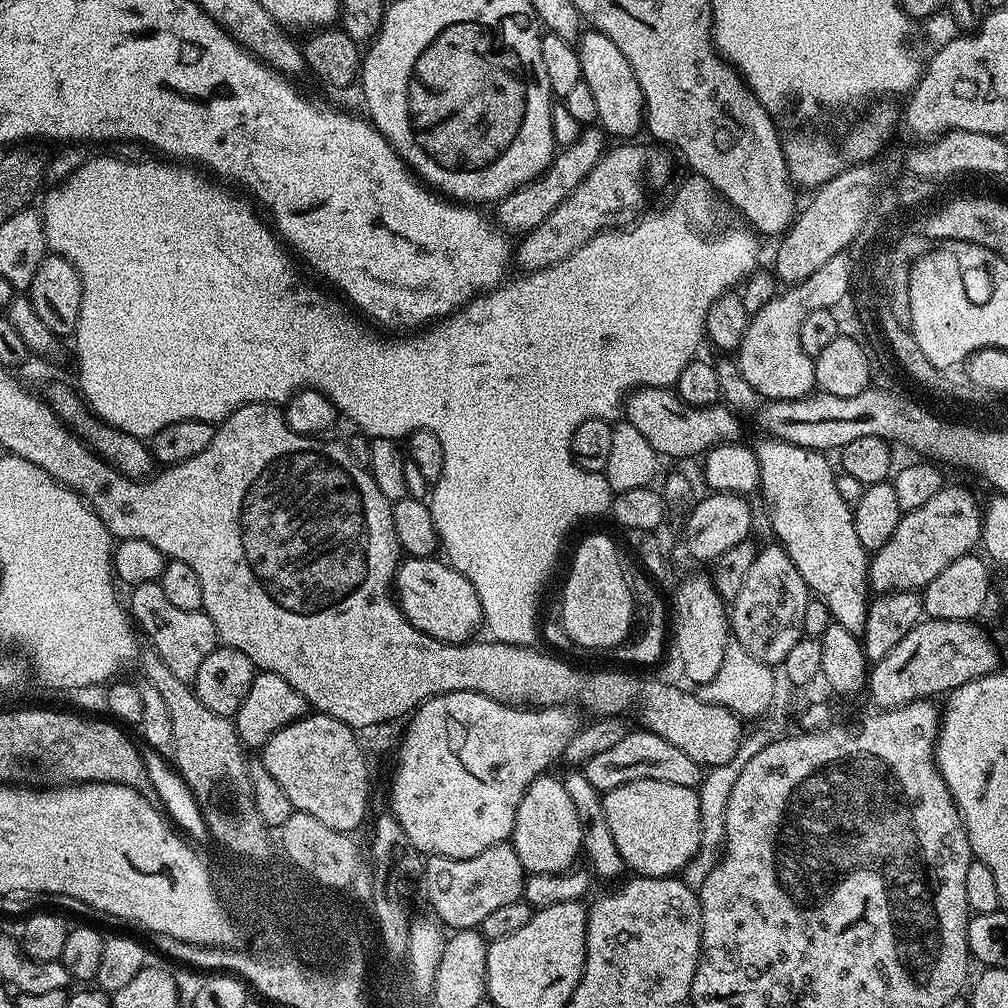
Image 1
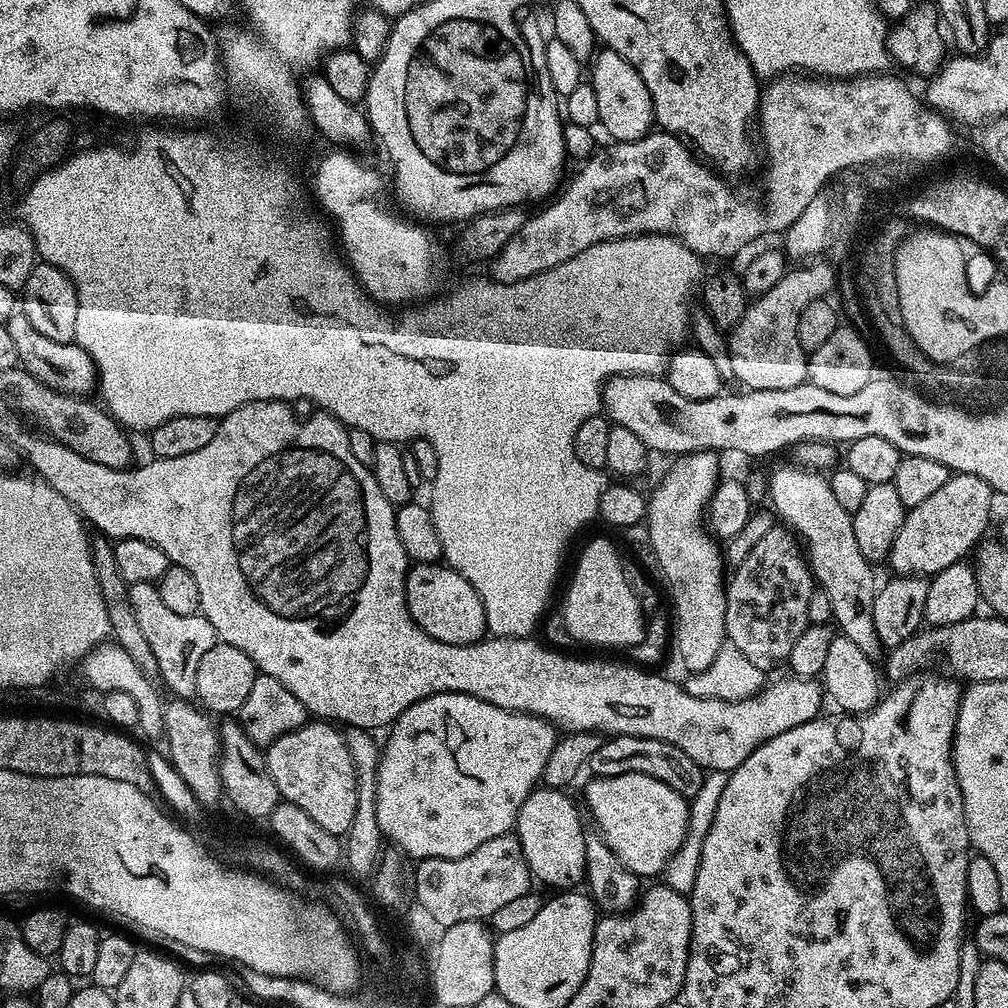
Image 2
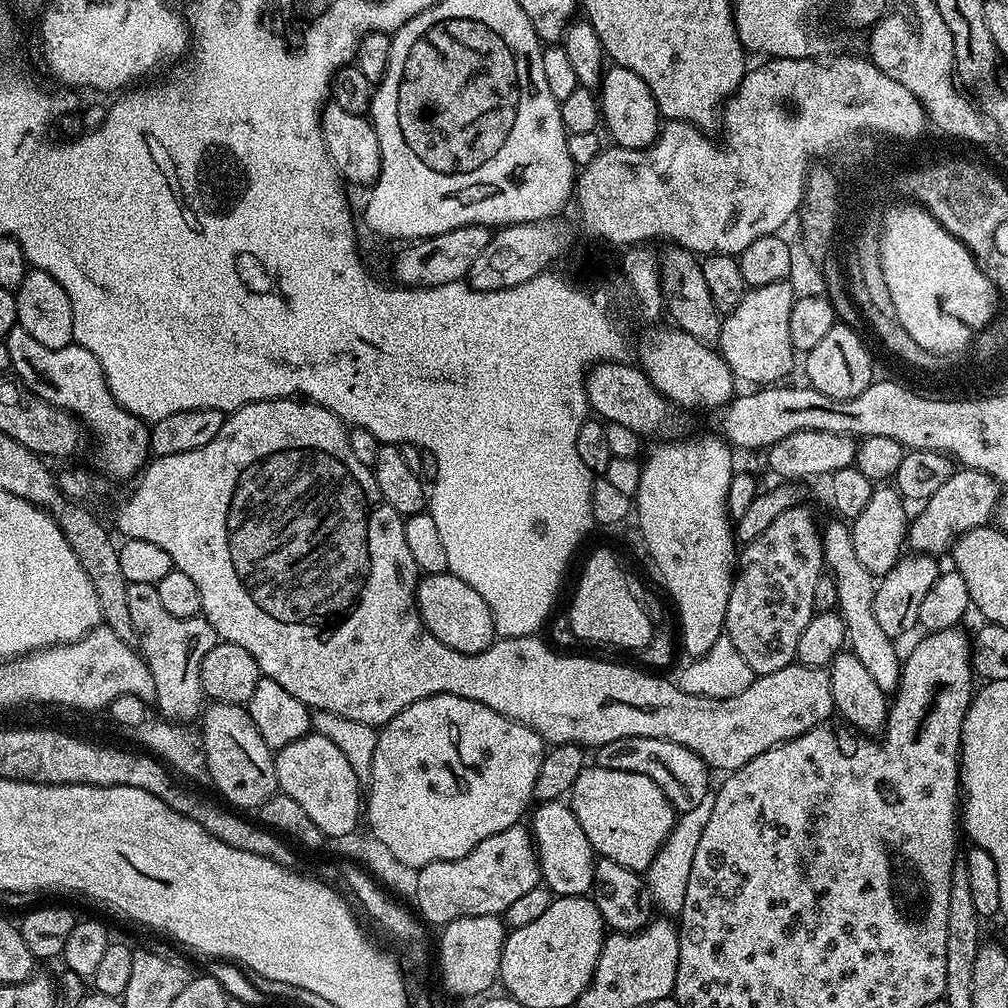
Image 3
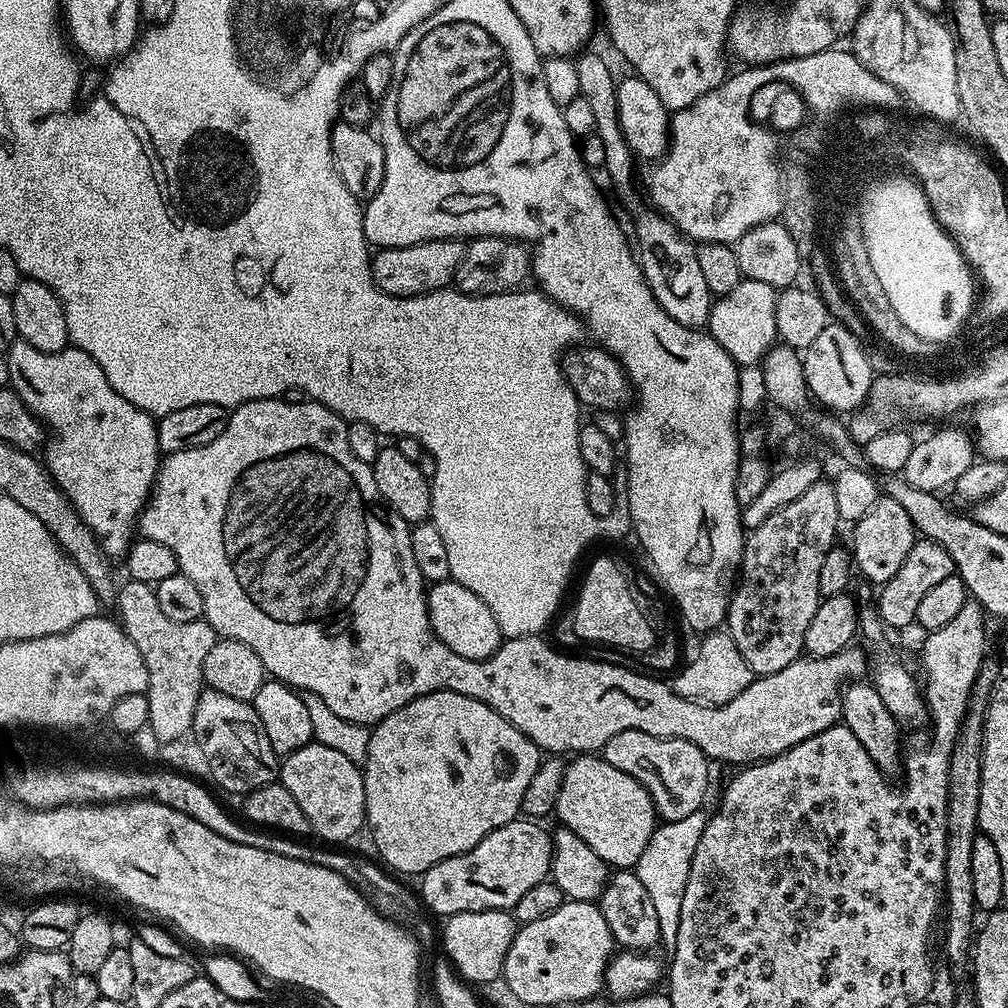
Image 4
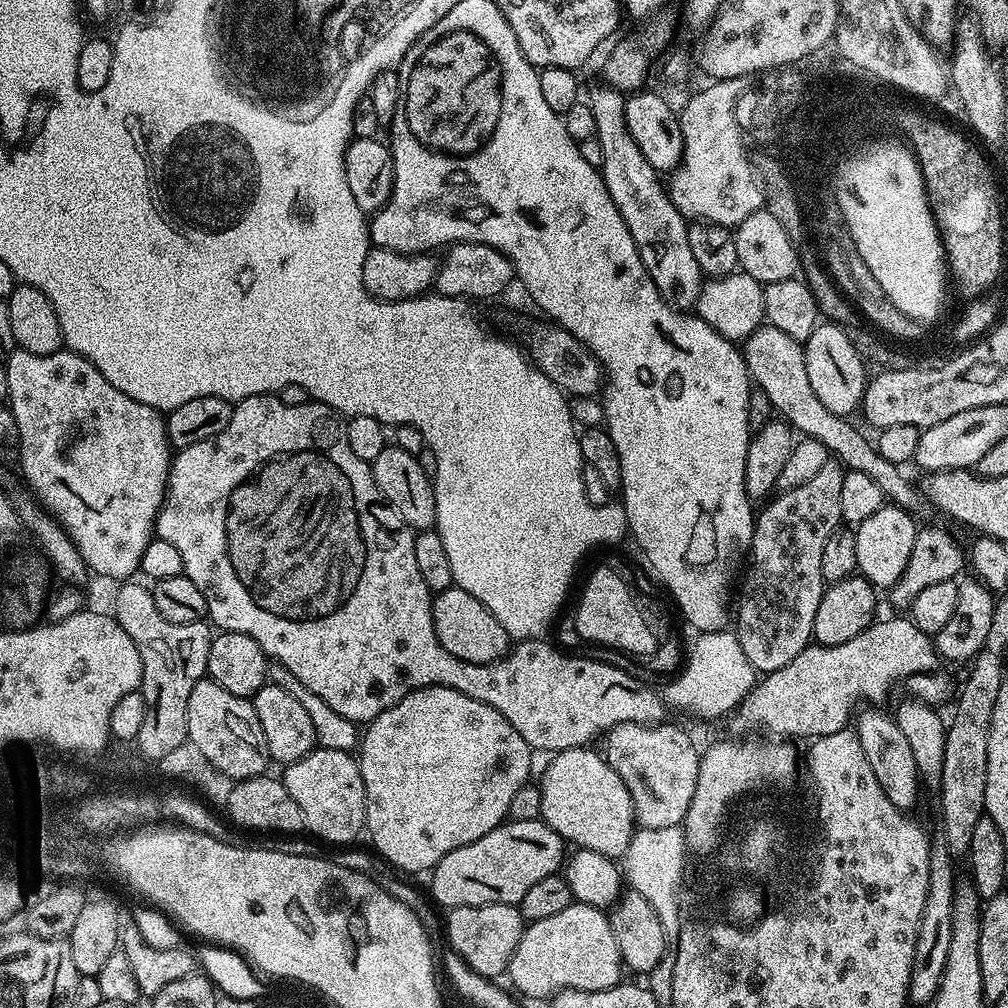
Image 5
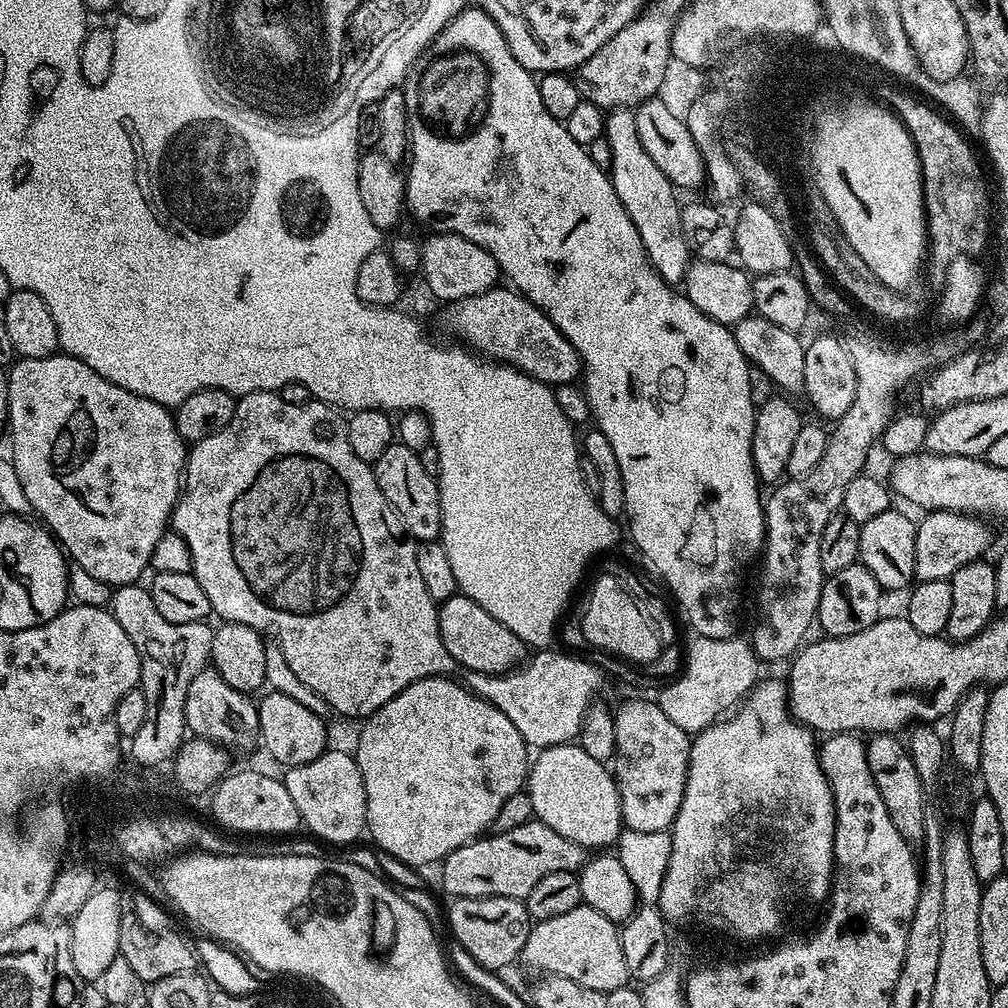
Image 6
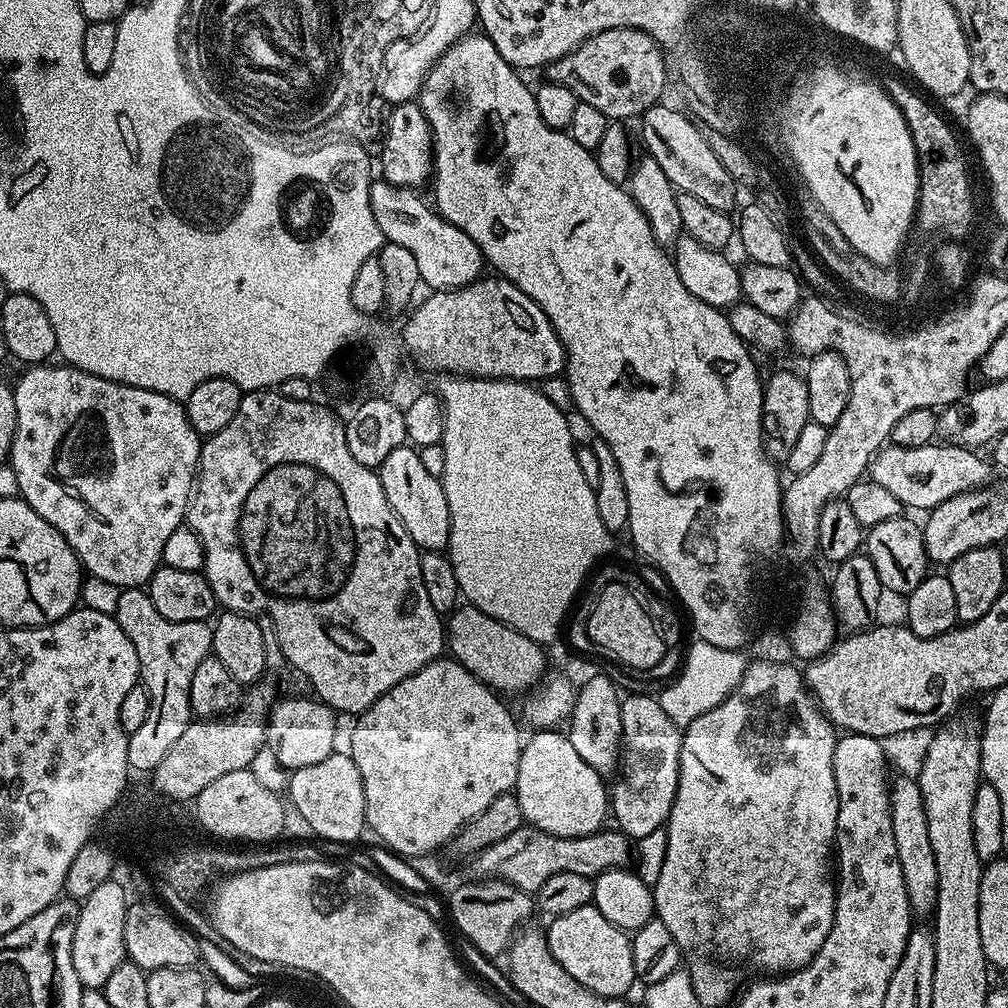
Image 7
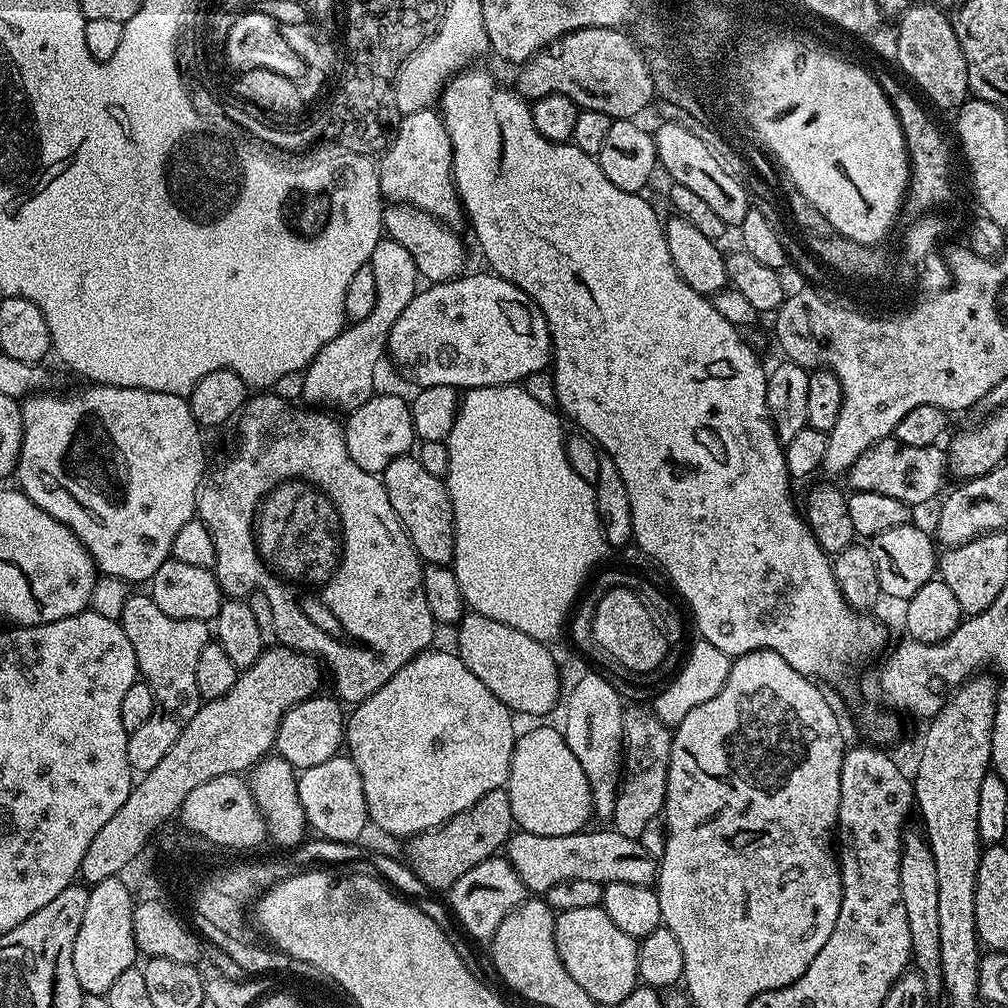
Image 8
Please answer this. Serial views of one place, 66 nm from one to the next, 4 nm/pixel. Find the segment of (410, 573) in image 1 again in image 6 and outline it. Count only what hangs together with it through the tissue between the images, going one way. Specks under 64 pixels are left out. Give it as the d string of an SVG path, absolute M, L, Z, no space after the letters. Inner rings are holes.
M457 594L443 601L438 608L438 630L442 638L442 646L452 657L456 659L461 669L470 672L485 672L486 674L498 674L510 672L525 659L526 646L498 618L490 618L478 602L470 597Z

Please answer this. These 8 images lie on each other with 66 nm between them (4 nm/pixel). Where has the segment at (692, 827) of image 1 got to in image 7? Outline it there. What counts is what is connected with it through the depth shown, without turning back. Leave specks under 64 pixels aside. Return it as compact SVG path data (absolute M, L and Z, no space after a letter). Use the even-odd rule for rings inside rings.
M536 730L532 737L523 741L518 762L518 778L514 795L518 798L518 806L522 806L525 821L531 827L542 830L546 834L554 834L562 838L578 838L589 836L605 827L604 819L610 816L610 792L606 787L605 777L596 772L592 766L586 766L574 746L570 746L567 735L560 730Z

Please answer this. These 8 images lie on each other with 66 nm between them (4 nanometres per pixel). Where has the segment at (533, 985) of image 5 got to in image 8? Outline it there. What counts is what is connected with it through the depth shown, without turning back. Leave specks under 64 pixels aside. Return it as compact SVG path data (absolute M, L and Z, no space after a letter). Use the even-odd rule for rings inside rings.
M587 908L586 910L566 910L556 918L556 949L570 970L570 978L594 998L597 1006L614 1006L626 998L638 987L636 967L638 954L637 941L631 936L622 934L610 918L606 918L603 908Z

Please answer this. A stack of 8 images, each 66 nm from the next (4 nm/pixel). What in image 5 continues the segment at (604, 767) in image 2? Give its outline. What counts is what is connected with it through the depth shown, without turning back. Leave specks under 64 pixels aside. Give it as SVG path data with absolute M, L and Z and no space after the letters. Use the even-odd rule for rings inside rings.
M622 722L614 726L603 737L602 755L608 765L622 778L626 790L630 790L630 798L634 802L636 819L641 828L657 828L658 826L681 826L690 810L690 798L694 798L694 786L698 786L698 766L701 753L696 752L696 744L680 728L669 722L659 724L635 724Z

